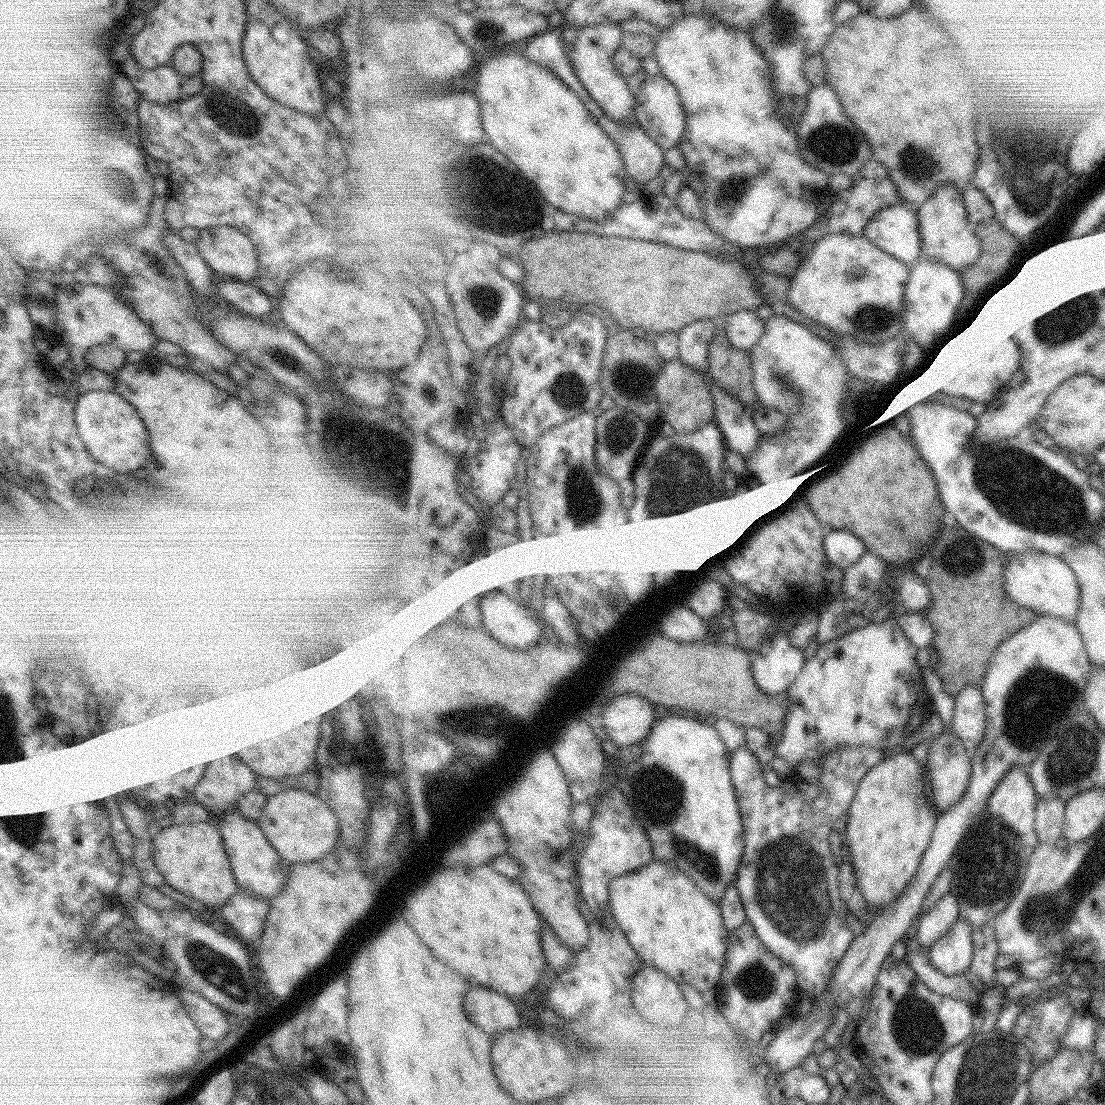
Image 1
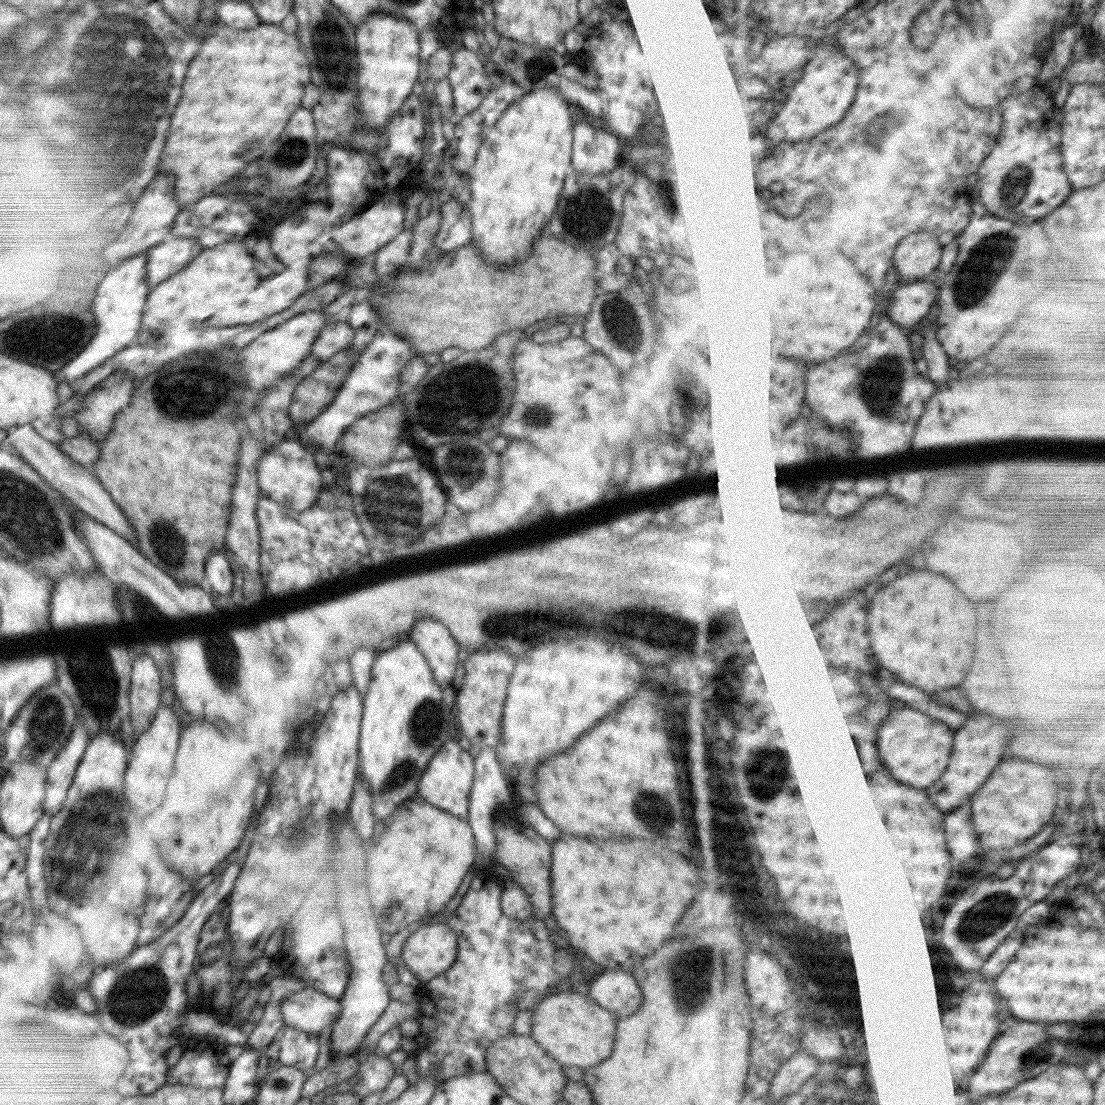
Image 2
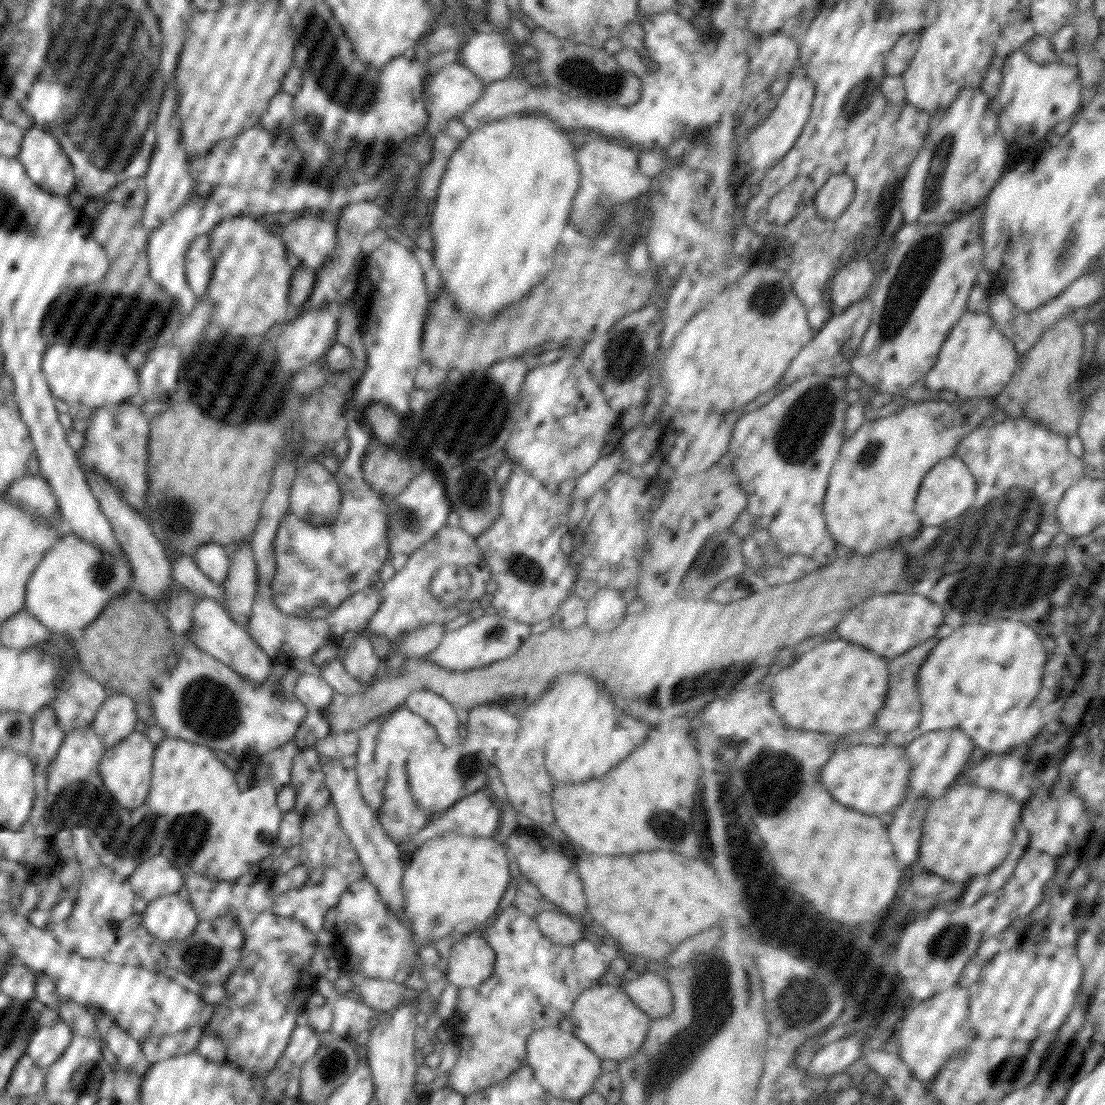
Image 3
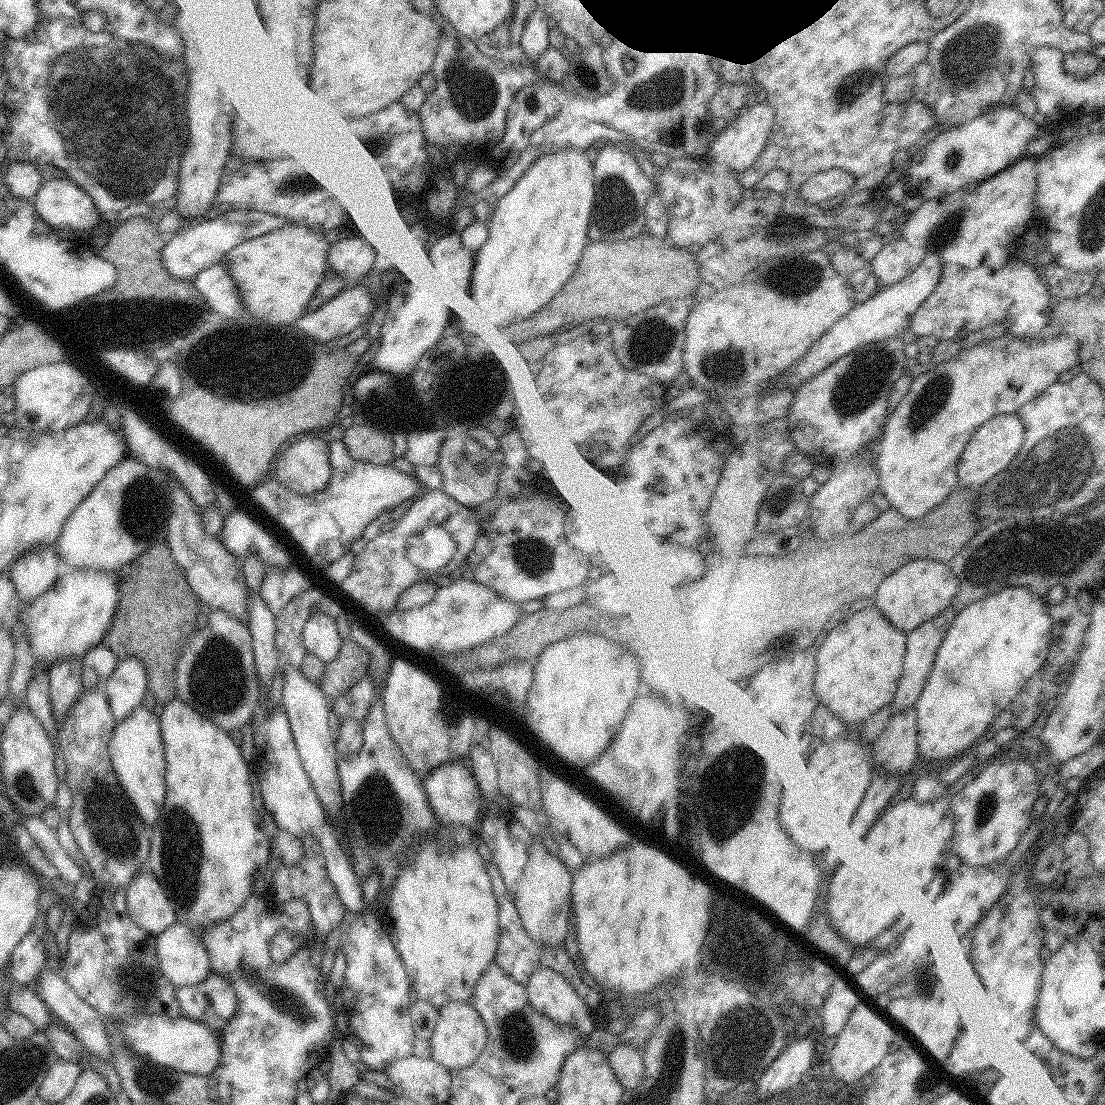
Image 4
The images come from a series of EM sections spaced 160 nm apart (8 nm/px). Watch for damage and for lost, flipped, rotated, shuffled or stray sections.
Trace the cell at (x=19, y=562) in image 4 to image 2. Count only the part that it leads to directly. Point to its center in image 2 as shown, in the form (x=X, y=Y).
(x=93, y=660)

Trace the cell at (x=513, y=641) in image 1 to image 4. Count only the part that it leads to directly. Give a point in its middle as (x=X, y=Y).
(x=615, y=593)

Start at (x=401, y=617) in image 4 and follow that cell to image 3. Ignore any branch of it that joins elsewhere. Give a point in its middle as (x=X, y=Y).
(x=488, y=639)

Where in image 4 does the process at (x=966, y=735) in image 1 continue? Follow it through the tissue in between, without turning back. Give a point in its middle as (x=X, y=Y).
(x=128, y=684)

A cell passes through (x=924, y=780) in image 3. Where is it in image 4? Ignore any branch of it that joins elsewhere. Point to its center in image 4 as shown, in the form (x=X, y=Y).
(x=898, y=747)

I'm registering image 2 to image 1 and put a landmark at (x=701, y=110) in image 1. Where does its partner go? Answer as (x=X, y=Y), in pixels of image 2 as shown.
(x=387, y=128)

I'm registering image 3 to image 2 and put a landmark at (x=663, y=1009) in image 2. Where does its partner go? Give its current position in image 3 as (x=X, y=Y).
(x=686, y=1007)

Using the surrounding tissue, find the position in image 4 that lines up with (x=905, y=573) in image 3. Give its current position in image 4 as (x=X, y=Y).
(x=936, y=536)

